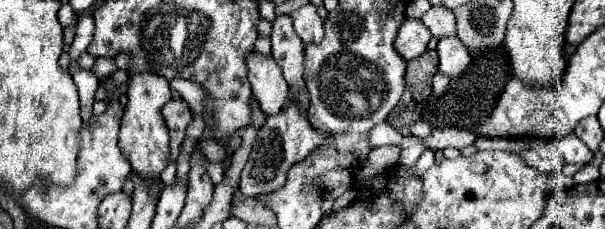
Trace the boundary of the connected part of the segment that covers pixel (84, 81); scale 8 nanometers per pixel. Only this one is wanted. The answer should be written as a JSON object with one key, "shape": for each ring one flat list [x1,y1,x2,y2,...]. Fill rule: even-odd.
{"shape":[[77,71,73,73,73,81,79,89,79,97,81,97,81,119,83,119,83,125,91,123,91,105,93,105,93,95,97,91,97,85,99,85,99,79,91,73,91,71]]}

